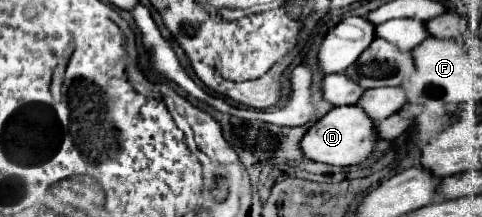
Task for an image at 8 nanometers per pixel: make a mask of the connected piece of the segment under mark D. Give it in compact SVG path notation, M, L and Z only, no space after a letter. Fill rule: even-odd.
M338 106L308 128L300 148L308 160L332 166L352 166L370 156L374 142L374 122L362 114L358 106Z

